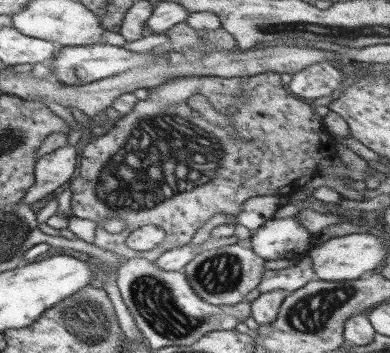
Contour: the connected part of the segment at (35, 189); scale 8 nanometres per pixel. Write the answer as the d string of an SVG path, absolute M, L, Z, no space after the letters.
M64 146L43 154L34 162L34 184L28 188L21 203L30 205L65 184L74 175L75 165L74 146Z

